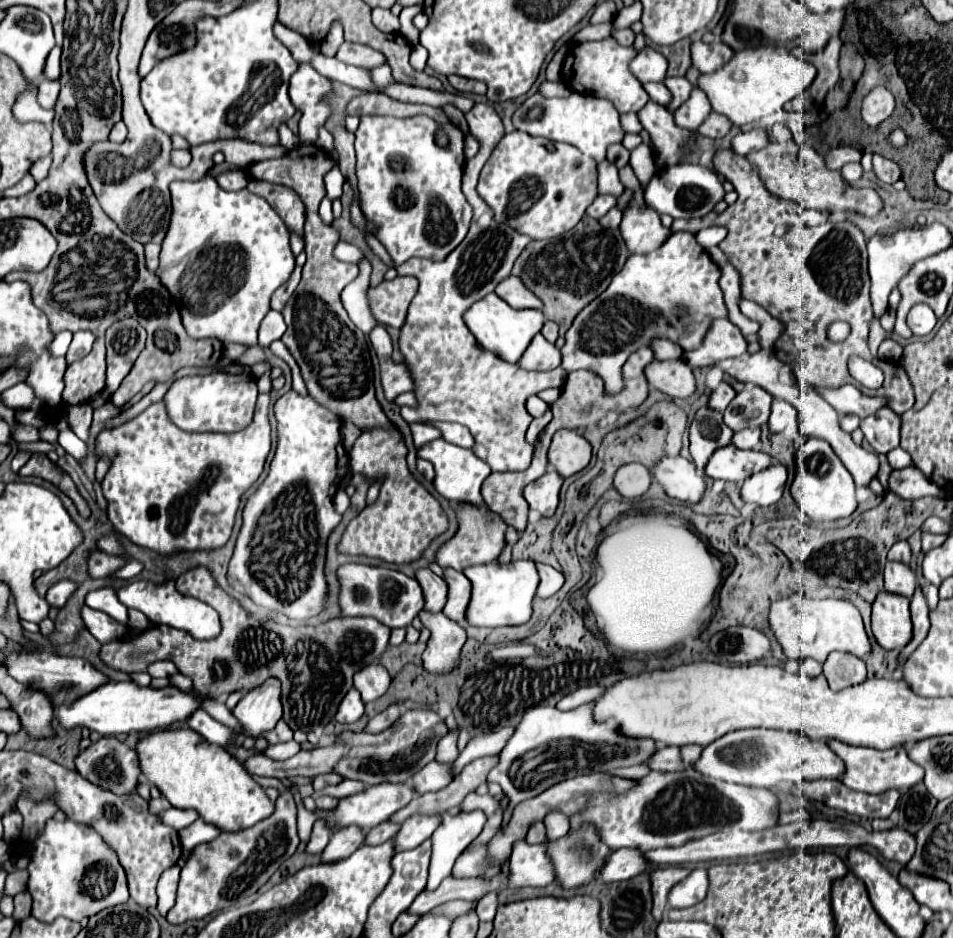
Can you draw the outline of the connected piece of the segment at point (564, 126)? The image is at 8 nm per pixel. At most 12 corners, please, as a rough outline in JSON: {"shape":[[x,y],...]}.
{"shape":[[531,95],[513,125],[597,163],[625,131],[607,99]]}

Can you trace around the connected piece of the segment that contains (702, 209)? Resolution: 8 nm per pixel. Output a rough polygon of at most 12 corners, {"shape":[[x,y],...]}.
{"shape":[[695,163],[657,173],[647,205],[705,217],[723,199],[719,175]]}

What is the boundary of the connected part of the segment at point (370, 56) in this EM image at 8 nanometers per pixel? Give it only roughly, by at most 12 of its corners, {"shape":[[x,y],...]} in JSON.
{"shape":[[343,43],[335,55],[347,65],[373,69],[385,63],[383,53]]}

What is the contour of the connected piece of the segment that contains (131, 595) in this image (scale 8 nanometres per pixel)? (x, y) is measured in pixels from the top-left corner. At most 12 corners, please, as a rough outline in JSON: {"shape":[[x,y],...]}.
{"shape":[[173,581],[119,591],[129,609],[195,639],[219,635],[215,609],[185,597]]}

